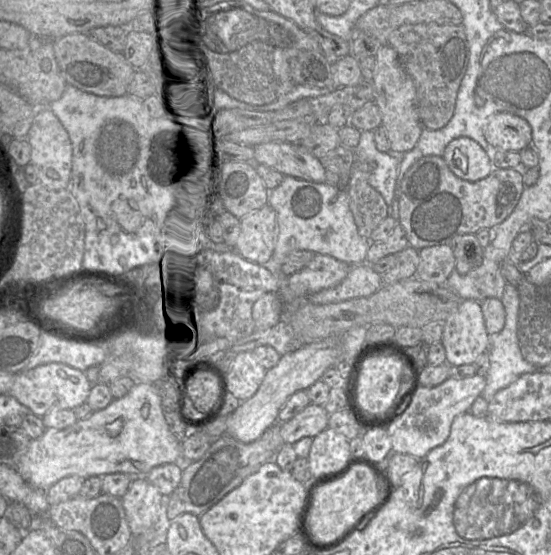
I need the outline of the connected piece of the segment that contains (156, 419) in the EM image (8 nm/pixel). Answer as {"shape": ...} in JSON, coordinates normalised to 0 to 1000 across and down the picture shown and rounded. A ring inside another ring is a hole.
{"shape":[[[245,690],[227,714],[203,721],[192,735],[169,742],[160,753],[140,757],[134,766],[113,775],[82,775],[74,787],[56,793],[29,847],[49,870],[85,885],[102,868],[125,858],[152,865],[205,852],[263,859],[279,841],[319,832],[330,836],[330,796],[312,782],[299,759],[292,715],[281,694]]]}

